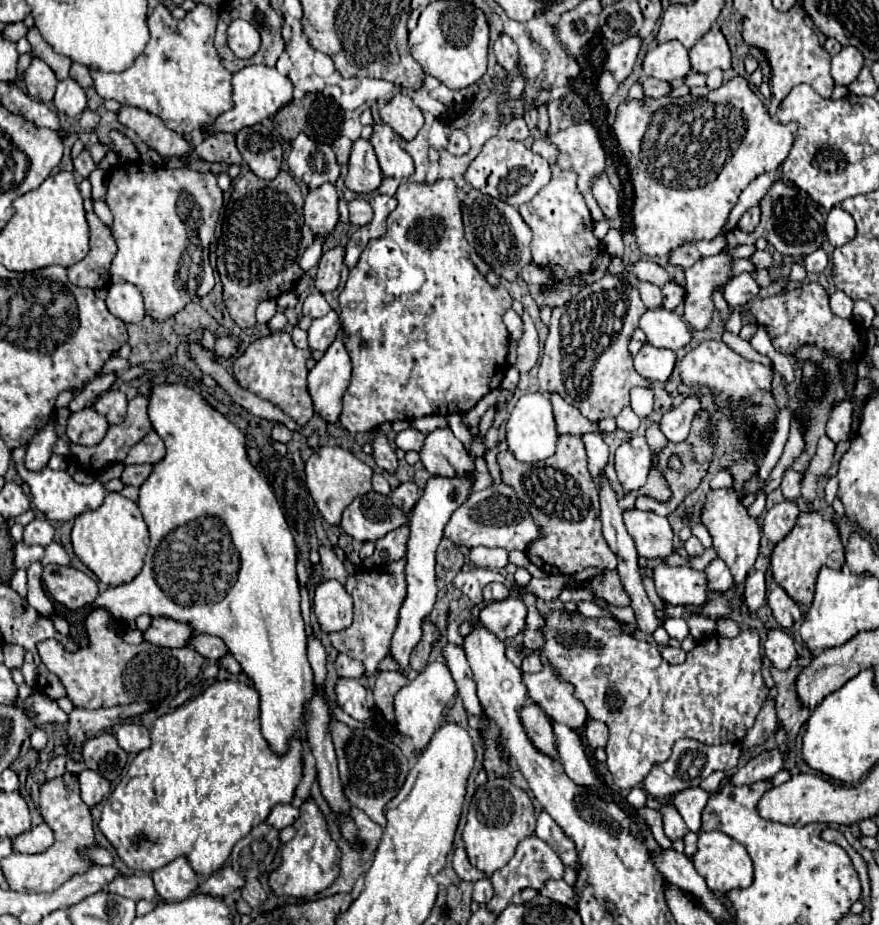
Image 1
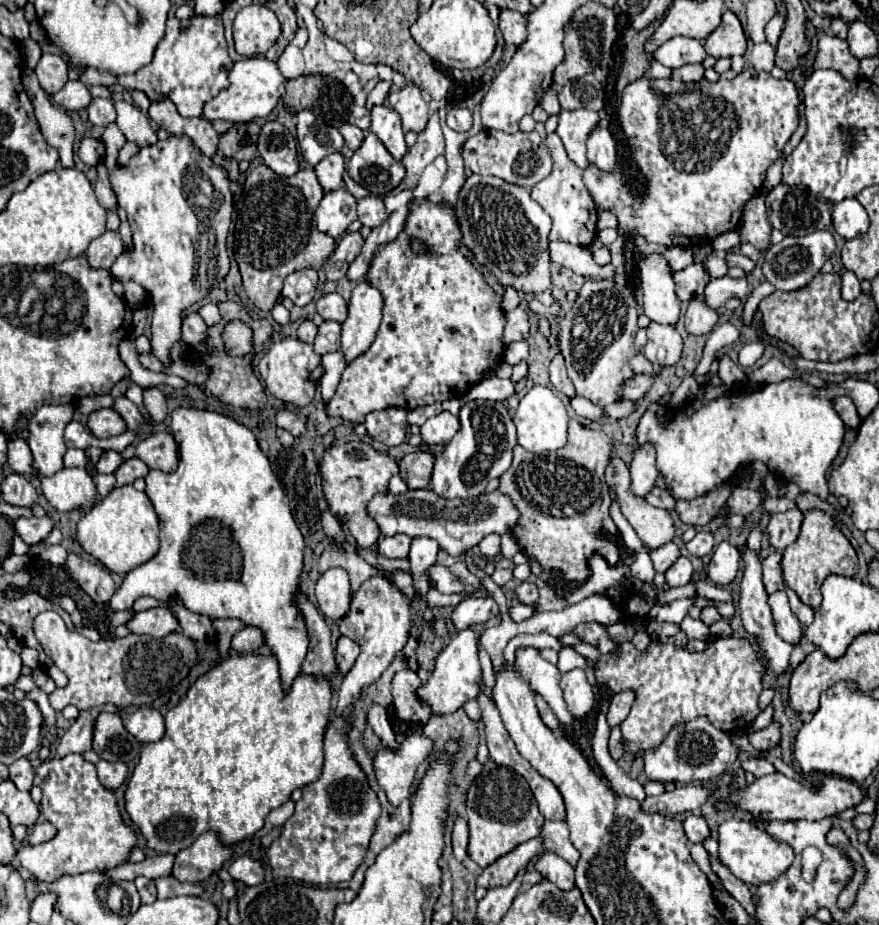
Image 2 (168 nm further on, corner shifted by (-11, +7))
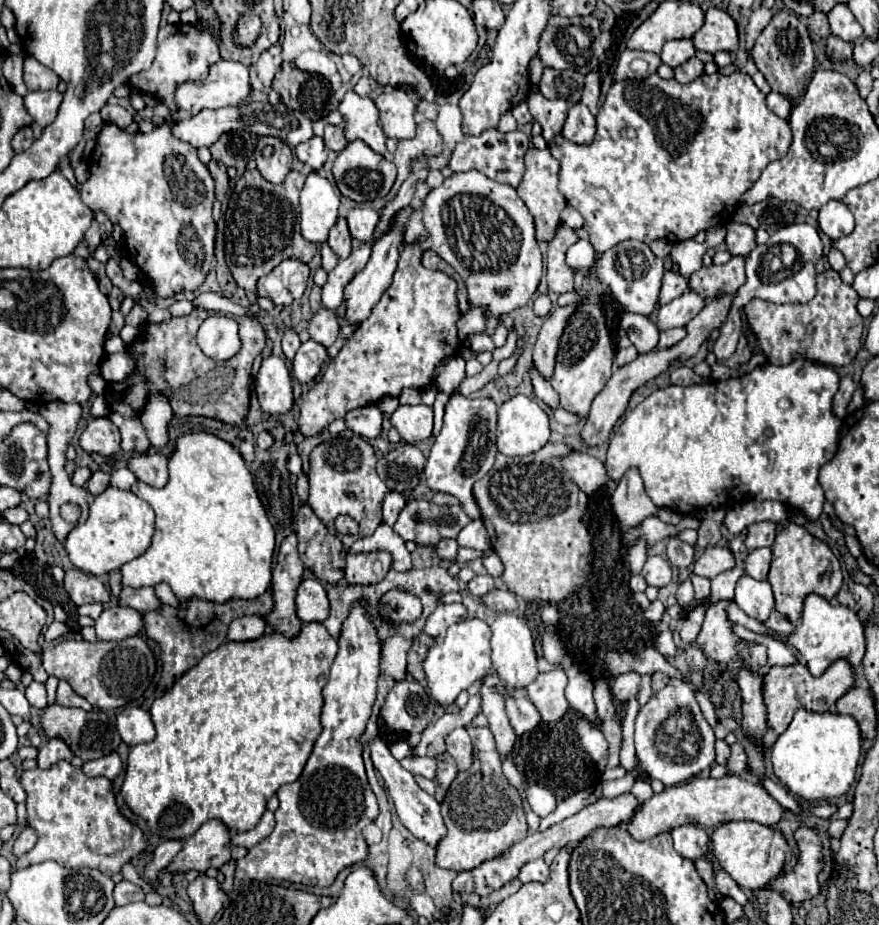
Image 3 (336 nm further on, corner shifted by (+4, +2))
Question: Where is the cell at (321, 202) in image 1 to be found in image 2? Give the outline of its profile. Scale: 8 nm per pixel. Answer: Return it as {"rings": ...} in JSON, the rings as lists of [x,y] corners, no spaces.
{"rings":[[[334,151],[330,155],[326,155],[316,167],[314,167],[320,185],[324,187],[324,191],[328,193],[328,189],[342,189],[342,175],[344,175],[344,157]]]}

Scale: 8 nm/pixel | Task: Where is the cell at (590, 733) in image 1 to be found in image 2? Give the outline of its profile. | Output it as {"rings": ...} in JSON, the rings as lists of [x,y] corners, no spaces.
{"rings":[[[626,689],[626,691],[620,691],[612,697],[612,703],[610,703],[610,709],[608,709],[608,725],[614,727],[614,725],[620,725],[628,713],[630,713],[630,707],[634,703],[634,691],[632,689]]]}

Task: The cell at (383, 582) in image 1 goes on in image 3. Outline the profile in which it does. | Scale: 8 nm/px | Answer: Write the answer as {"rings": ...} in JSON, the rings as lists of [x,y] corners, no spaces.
{"rings":[[[367,598],[355,600],[341,626],[341,634],[337,638],[339,652],[331,666],[329,682],[323,688],[323,698],[325,698],[325,704],[321,710],[323,732],[315,740],[313,752],[305,764],[303,774],[293,784],[285,784],[277,790],[279,808],[275,812],[275,820],[277,820],[275,830],[265,840],[261,840],[257,846],[253,846],[245,858],[237,860],[235,878],[287,880],[291,884],[323,888],[323,886],[331,886],[343,868],[363,862],[367,858],[367,844],[361,836],[361,828],[377,818],[379,808],[377,808],[375,794],[365,776],[359,738],[365,730],[365,724],[371,716],[371,706],[375,702],[379,658],[381,658],[381,640],[377,636],[377,628],[373,620],[367,616],[367,608],[369,608]]]}

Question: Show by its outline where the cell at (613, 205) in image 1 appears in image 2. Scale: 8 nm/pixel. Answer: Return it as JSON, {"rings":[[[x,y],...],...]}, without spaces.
{"rings":[[[596,125],[586,139],[588,147],[588,161],[598,165],[598,169],[608,171],[616,163],[616,143],[606,125]]]}

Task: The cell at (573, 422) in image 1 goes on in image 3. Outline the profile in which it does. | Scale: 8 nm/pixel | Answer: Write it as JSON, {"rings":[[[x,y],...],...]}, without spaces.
{"rings":[[[565,306],[565,308],[557,308],[555,312],[551,312],[537,336],[537,342],[533,348],[533,364],[545,380],[551,380],[551,376],[553,376],[559,338],[567,324],[567,318],[573,314],[573,310],[575,310],[575,306]]]}

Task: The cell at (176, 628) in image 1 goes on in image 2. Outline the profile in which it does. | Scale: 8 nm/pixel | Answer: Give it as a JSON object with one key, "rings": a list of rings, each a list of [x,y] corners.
{"rings":[[[160,605],[154,609],[132,613],[132,617],[126,621],[126,627],[132,633],[164,637],[164,635],[172,633],[178,625],[176,625],[176,617],[172,617],[172,611],[166,605]]]}

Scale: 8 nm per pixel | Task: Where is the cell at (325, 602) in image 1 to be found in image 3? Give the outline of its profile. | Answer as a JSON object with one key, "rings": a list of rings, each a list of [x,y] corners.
{"rings":[[[317,578],[303,580],[297,590],[297,616],[307,622],[323,622],[329,616],[329,598],[325,586]]]}

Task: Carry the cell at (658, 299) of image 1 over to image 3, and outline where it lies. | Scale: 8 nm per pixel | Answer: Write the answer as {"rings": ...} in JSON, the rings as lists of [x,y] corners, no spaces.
{"rings":[[[559,226],[555,232],[555,238],[549,242],[547,250],[547,280],[549,280],[549,290],[563,294],[563,292],[573,292],[573,270],[569,270],[565,262],[565,254],[573,242],[577,242],[575,230],[567,226]]]}

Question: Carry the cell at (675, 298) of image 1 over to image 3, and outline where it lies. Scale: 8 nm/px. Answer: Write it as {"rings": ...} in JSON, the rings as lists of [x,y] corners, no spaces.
{"rings":[[[665,272],[663,276],[663,288],[659,294],[659,304],[667,304],[673,298],[681,296],[685,290],[689,290],[689,280],[685,276],[681,276],[679,272]]]}

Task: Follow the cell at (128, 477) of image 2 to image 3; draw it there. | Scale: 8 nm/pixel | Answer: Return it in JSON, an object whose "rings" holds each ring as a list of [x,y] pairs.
{"rings":[[[95,470],[87,482],[87,492],[91,496],[97,496],[103,490],[107,490],[109,486],[111,486],[111,470]]]}

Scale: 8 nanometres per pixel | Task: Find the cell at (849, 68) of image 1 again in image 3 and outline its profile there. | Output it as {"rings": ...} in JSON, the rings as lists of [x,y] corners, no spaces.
{"rings":[[[837,4],[829,12],[829,24],[831,24],[831,34],[835,34],[845,42],[853,42],[855,38],[863,36],[863,28],[859,26],[859,22],[853,18],[851,10],[845,4]]]}

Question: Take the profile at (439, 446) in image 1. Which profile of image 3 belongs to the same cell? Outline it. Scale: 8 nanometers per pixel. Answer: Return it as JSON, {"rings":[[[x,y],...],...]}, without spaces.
{"rings":[[[425,404],[399,406],[391,416],[391,424],[397,428],[399,436],[409,444],[427,440],[433,430],[433,408]]]}

